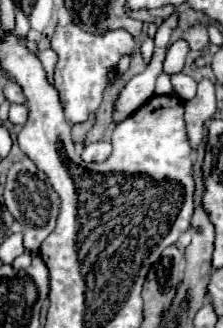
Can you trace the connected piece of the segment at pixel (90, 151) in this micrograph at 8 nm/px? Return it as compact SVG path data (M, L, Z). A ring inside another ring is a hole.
M93 142L93 144L87 144L81 152L81 158L85 162L103 162L107 160L107 156L111 154L111 144L109 142Z

